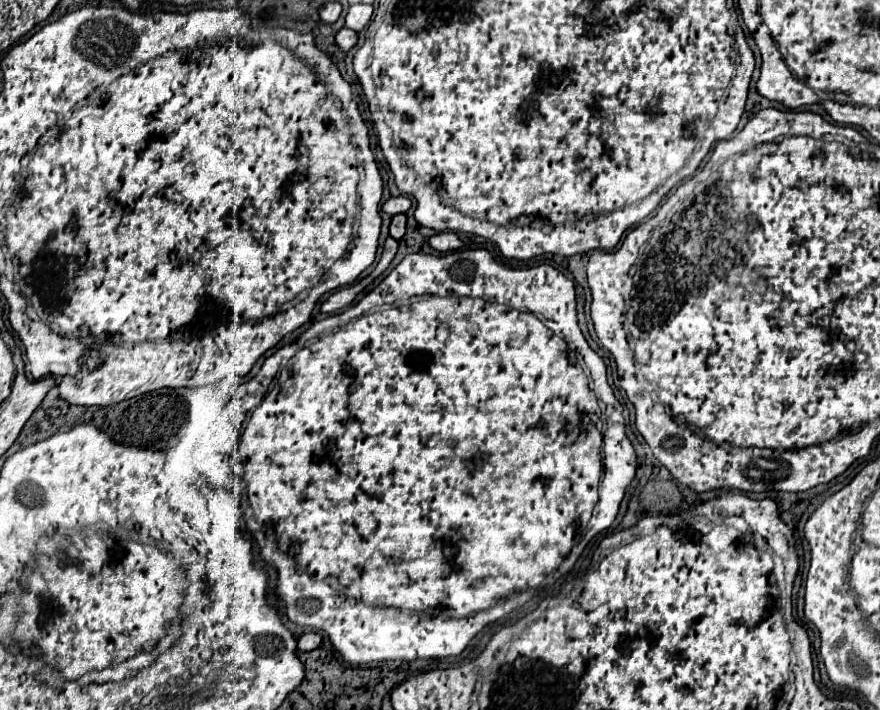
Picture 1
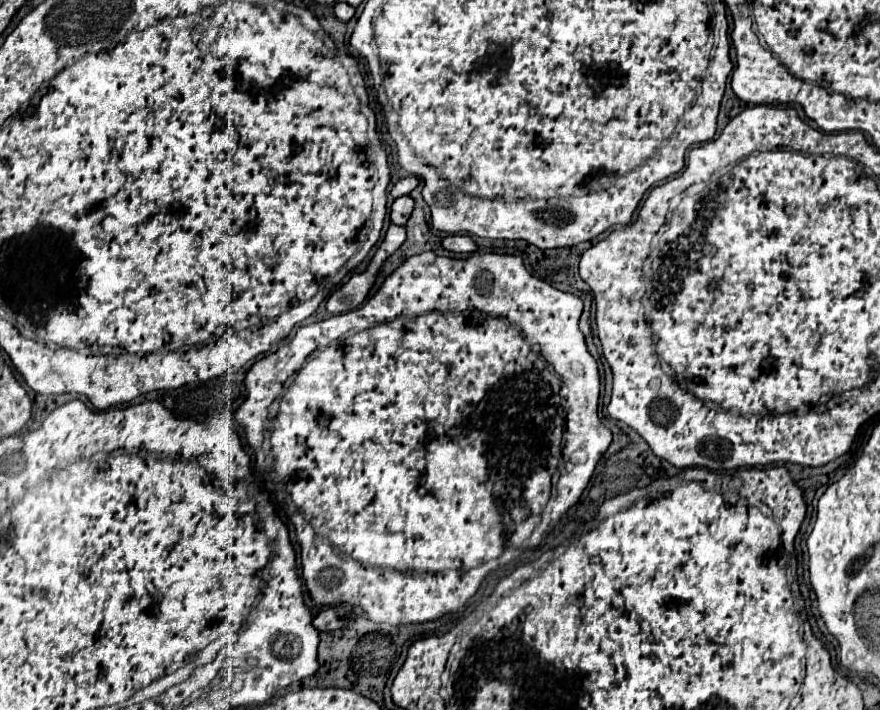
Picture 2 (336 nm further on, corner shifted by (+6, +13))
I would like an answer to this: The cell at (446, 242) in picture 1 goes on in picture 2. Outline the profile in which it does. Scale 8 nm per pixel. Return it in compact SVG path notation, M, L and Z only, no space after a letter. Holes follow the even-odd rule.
M450 234L444 238L442 246L450 252L456 252L456 254L462 254L462 252L474 252L476 250L476 244L472 242L470 236L462 236L462 234Z

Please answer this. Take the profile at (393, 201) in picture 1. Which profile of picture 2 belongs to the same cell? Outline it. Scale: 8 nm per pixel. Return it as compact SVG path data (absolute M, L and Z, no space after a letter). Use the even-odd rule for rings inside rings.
M416 176L400 178L400 180L394 184L394 188L390 190L390 194L392 194L394 198L400 198L400 196L404 196L404 194L410 194L410 192L416 188L416 184L418 184L418 178L416 178Z

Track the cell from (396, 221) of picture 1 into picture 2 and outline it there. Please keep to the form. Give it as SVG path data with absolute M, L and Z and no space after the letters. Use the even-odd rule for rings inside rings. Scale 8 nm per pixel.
M402 196L402 198L394 200L392 212L390 212L392 222L398 224L398 226L404 226L406 220L410 218L410 214L412 214L412 208L414 208L414 200L410 196Z

